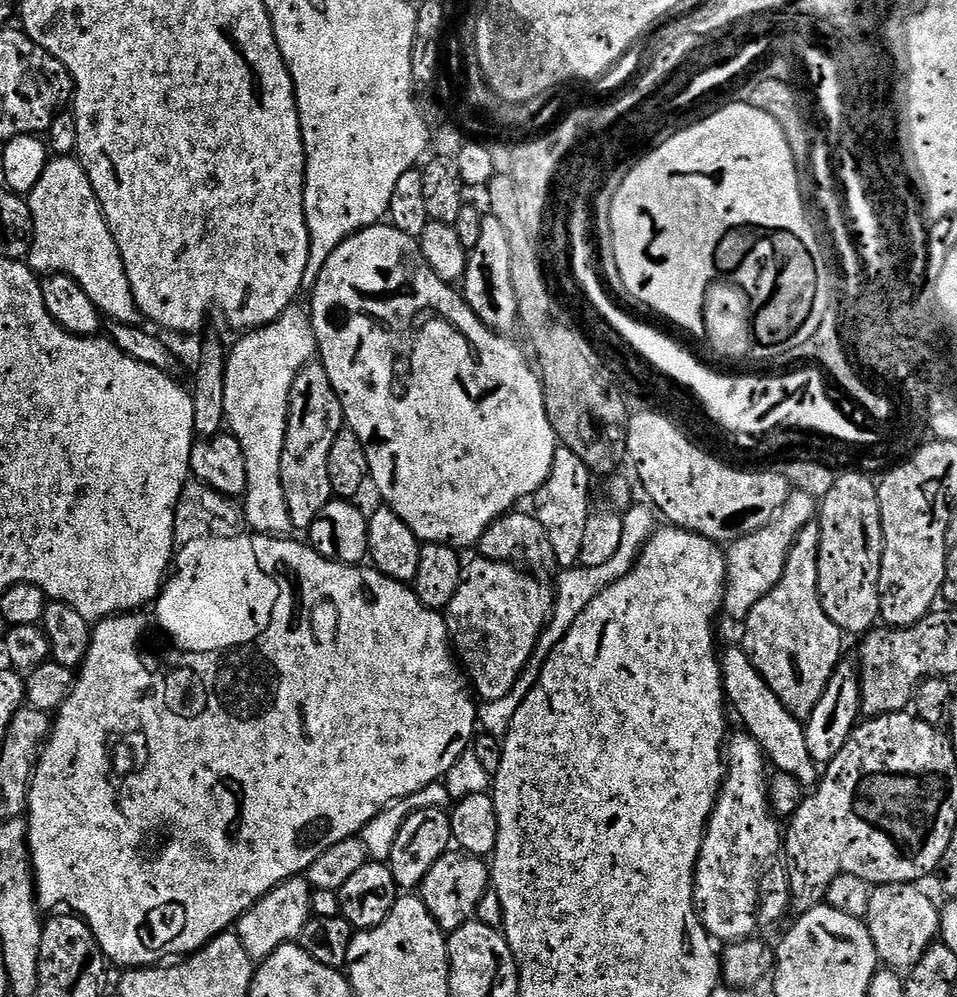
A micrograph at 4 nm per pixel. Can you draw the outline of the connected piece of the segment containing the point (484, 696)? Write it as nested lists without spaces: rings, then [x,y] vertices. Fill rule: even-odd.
[[[476,558],[473,564],[467,565],[466,579],[461,581],[460,589],[446,609],[455,655],[481,701],[510,694],[553,613],[553,589],[539,584],[531,571],[523,572],[514,565]]]

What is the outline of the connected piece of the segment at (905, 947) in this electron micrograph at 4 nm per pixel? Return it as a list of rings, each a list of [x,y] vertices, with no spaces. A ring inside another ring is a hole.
[[[915,883],[875,885],[870,890],[871,894],[868,898],[866,923],[871,938],[874,939],[876,953],[883,965],[898,972],[908,972],[915,968],[926,955],[926,949],[941,933],[939,907],[936,908],[931,898],[916,887],[918,886]],[[886,904],[908,904],[907,930],[902,921],[896,917],[896,912],[892,912],[892,906],[886,906]]]

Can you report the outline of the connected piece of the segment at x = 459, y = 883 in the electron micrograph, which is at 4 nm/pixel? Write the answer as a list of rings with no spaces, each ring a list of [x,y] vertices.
[[[449,850],[442,858],[438,858],[438,862],[434,864],[434,870],[426,874],[426,878],[420,883],[418,895],[445,933],[451,934],[477,915],[476,907],[483,902],[484,891],[489,891],[489,888],[490,868],[481,857],[470,856],[463,850]]]

